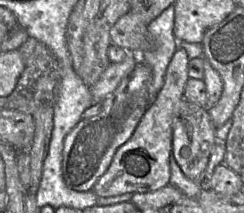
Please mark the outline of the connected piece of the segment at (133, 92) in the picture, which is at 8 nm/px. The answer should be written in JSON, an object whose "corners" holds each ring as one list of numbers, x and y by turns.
{"corners":[[140,60,134,70,122,80,117,89,101,102,103,109,100,114,90,119,82,118,66,136,63,148,62,174,67,186,80,192,93,189,98,179,109,168,116,151,131,138,149,107,148,90,151,79,152,72,150,67]]}

